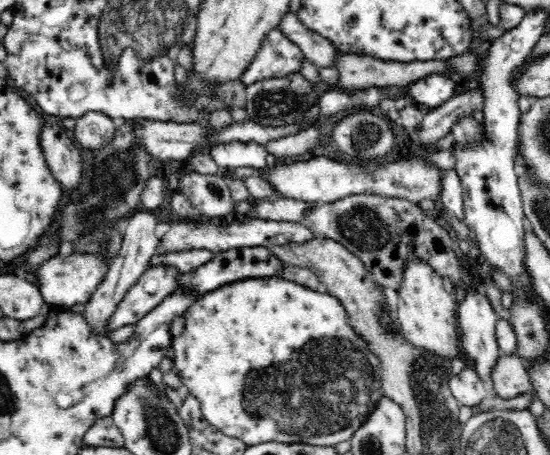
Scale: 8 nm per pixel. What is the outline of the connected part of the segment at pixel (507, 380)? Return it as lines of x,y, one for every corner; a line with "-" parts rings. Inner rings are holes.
516,354
498,357
498,364
494,368
491,380
493,394
506,399
514,398
533,388
528,374
528,364

